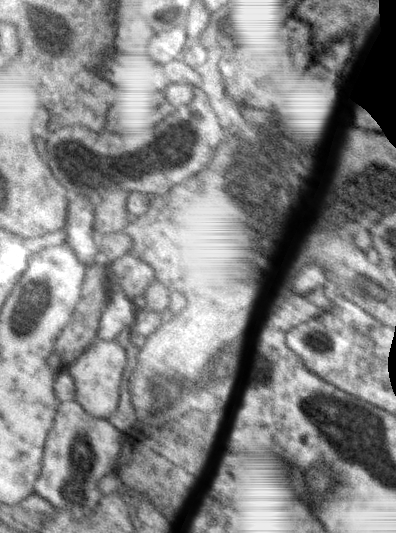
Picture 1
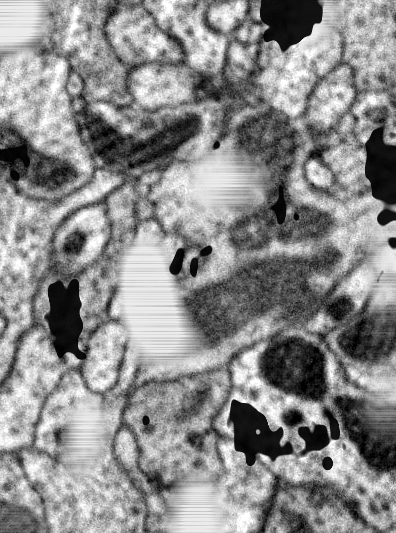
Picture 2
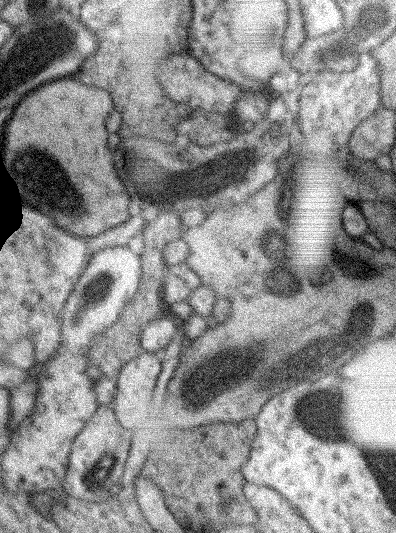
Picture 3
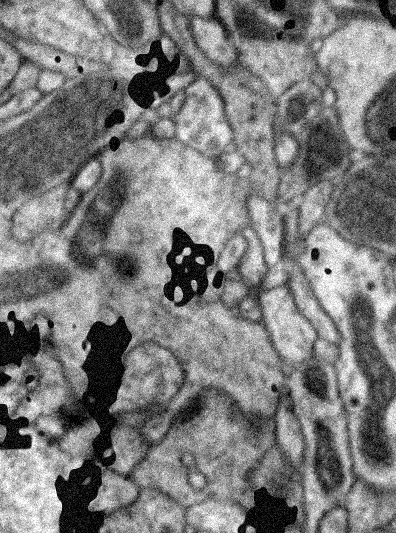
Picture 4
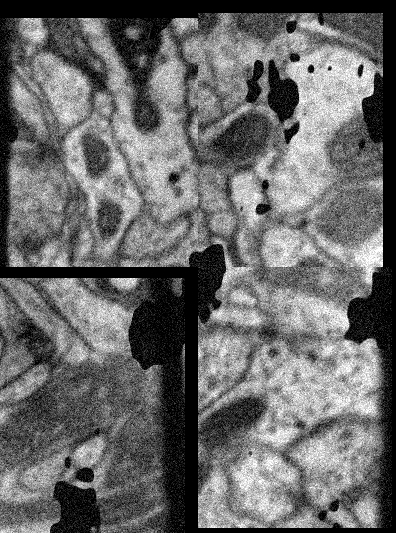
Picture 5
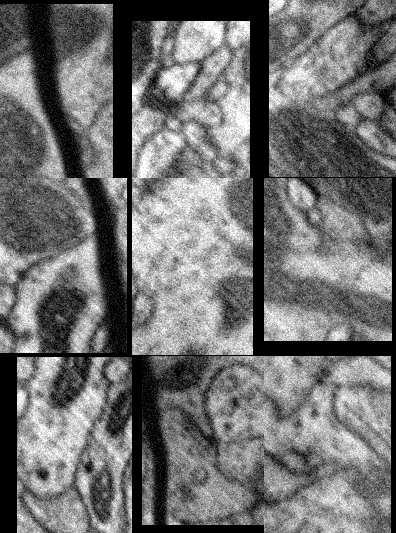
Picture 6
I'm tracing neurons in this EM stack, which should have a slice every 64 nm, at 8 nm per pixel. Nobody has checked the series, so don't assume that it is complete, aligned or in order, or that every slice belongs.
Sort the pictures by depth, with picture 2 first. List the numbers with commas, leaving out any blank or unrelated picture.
2, 3, 1, 5, 6, 4

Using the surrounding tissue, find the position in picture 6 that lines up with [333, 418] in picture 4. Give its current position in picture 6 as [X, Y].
[101, 437]

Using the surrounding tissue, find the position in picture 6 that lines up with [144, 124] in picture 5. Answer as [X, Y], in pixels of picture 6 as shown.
[74, 390]

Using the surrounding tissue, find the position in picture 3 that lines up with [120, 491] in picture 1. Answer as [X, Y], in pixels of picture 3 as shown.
[133, 493]

